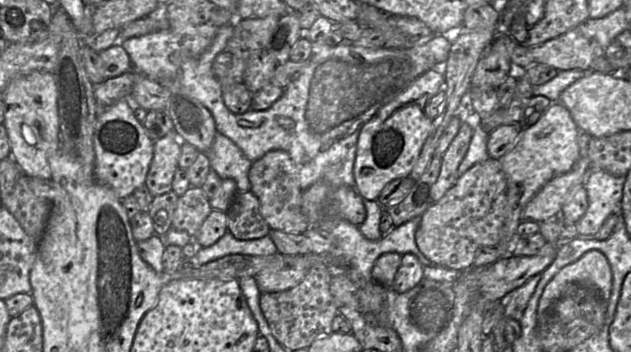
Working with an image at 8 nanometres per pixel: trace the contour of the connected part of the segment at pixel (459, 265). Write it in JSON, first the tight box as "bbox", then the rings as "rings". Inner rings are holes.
{"bbox":[415,158,507,271],"rings":[[[489,158],[459,176],[455,185],[422,214],[415,235],[417,247],[434,265],[458,271],[470,269],[481,247],[499,243],[507,209],[507,180],[501,161]]]}

